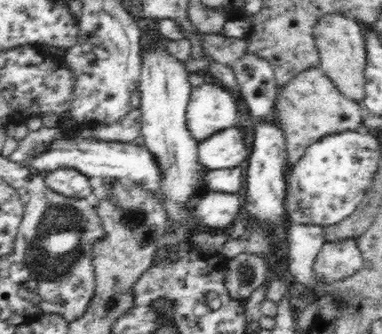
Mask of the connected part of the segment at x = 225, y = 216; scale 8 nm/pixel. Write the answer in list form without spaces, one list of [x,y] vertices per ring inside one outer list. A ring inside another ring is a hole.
[[[210,191],[197,202],[194,213],[198,223],[213,228],[223,228],[235,223],[239,209],[241,209],[241,199],[238,194]]]

